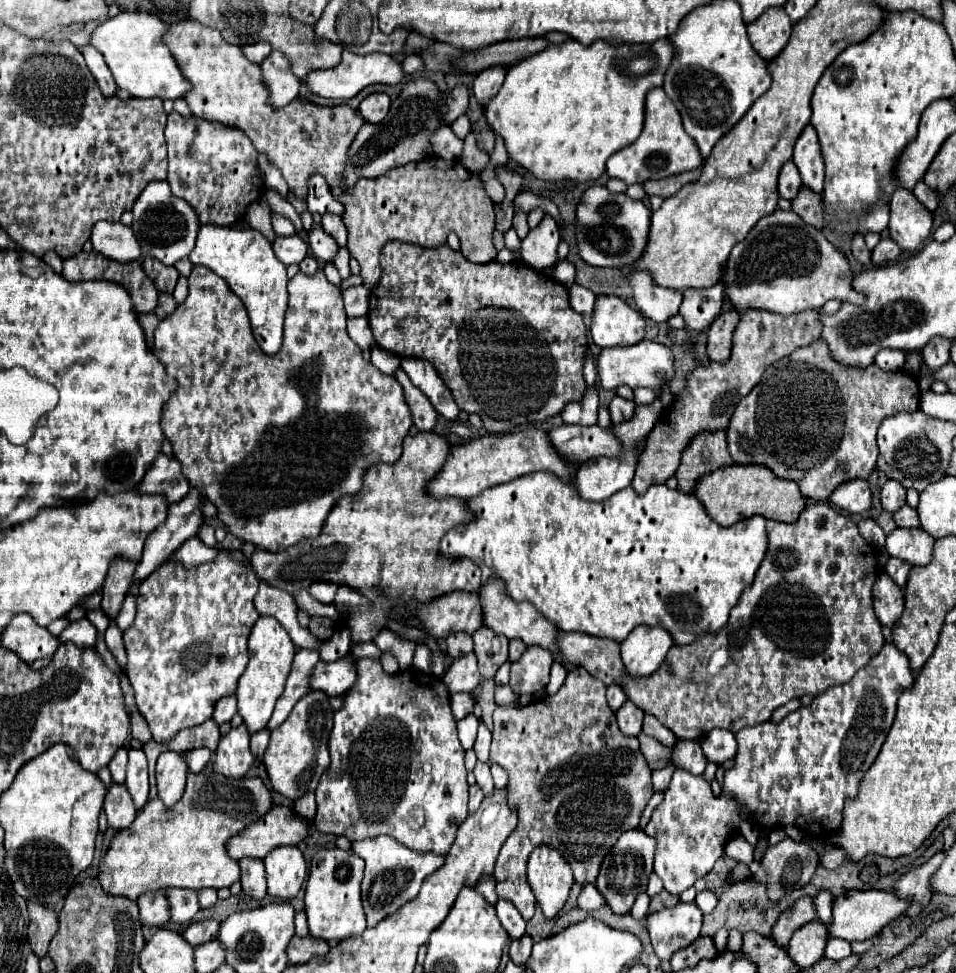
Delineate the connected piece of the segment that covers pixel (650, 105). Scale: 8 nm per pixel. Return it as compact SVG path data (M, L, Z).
M658 87L646 95L646 119L644 119L642 135L632 145L624 147L622 151L616 151L608 159L606 173L630 185L630 183L640 183L644 179L662 179L662 177L694 171L702 163L704 163L702 153L698 151L694 139L686 135L678 109L674 107L674 103L670 103L664 89Z

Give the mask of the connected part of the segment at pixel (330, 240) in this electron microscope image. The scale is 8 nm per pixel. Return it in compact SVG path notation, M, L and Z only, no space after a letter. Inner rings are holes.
M316 213L314 215L314 225L308 231L308 245L314 253L314 257L322 259L322 261L334 261L336 253L338 253L338 243L332 235L328 235L322 227L322 217Z

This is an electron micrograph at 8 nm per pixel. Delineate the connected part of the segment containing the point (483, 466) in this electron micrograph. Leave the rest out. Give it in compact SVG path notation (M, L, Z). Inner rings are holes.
M530 427L526 431L506 433L502 437L484 435L470 443L452 447L452 451L448 455L448 463L440 469L440 475L436 475L436 479L432 479L432 483L428 485L428 491L438 499L440 497L470 499L490 487L508 483L516 477L522 477L522 475L534 473L534 471L548 471L548 473L554 473L560 481L572 483L576 469L578 469L578 465L566 461L558 453L558 449L552 445L548 431Z

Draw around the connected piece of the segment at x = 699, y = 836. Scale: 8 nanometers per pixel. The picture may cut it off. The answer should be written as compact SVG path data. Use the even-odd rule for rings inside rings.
M888 643L868 665L864 665L862 669L856 671L856 675L854 675L854 679L850 679L850 683L844 683L842 687L830 687L830 691L826 691L826 695L814 697L814 701L812 701L808 707L800 707L800 709L788 713L780 723L768 723L768 721L766 721L766 723L760 723L758 727L746 727L746 729L738 731L738 733L736 733L736 741L738 741L740 747L738 747L736 767L730 769L730 771L726 771L726 783L724 783L720 795L714 795L714 793L712 793L710 783L708 783L702 775L690 775L690 773L686 773L686 771L676 769L674 775L672 775L672 781L670 781L670 785L668 785L668 789L666 789L664 801L654 809L654 813L652 813L650 821L648 821L648 825L644 827L644 833L650 835L650 837L654 837L654 839L658 841L658 851L656 851L656 859L654 859L654 871L656 871L656 875L664 881L666 891L670 891L670 893L674 893L674 895L680 895L684 889L692 887L698 879L702 879L706 873L710 873L712 867L714 867L714 863L718 861L718 847L724 849L724 843L730 841L732 837L736 837L736 835L740 833L740 825L742 825L744 821L750 821L750 823L756 823L756 825L758 825L758 823L760 823L760 815L764 815L764 813L776 815L778 821L780 821L780 825L794 825L798 829L817 838L818 835L820 835L821 839L827 839L830 835L834 835L834 833L840 829L840 825L842 825L842 809L844 809L844 803L846 803L848 799L856 799L858 789L860 789L860 783L862 783L866 771L868 771L870 765L876 761L878 751L882 749L882 745L884 745L884 741L886 741L886 735L888 735L888 731L890 731L890 727L892 727L892 721L894 721L894 715L896 715L896 703L898 703L900 693L902 693L906 687L912 687L912 683L914 683L914 673L912 673L912 669L910 669L908 657L906 657L902 651L898 651L896 645ZM740 809L744 809L746 815L742 815Z

